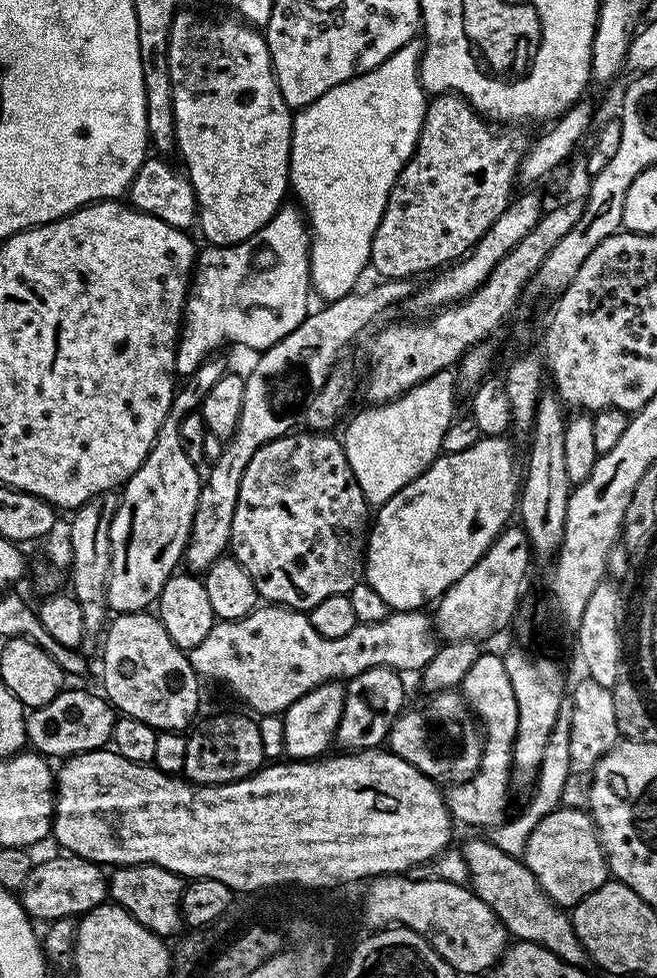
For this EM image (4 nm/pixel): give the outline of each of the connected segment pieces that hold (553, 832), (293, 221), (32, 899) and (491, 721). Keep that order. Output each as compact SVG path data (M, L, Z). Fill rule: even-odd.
M555 808L530 834L522 857L525 866L538 878L538 886L561 908L571 910L598 886L608 883L610 873L600 836L591 815L582 808Z
M295 203L281 206L262 230L237 244L208 246L197 255L190 281L190 291L184 302L184 314L180 334L176 341L176 376L190 378L198 366L217 351L219 344L241 344L244 348L263 350L274 346L290 330L294 330L308 317L308 292L310 296L310 273L308 250L310 229L306 217Z
M59 854L53 860L37 863L26 878L26 886L20 889L18 899L24 911L33 921L51 922L68 917L76 918L85 912L100 907L109 899L108 876L101 865L80 856Z
M485 651L474 662L470 670L467 670L462 685L462 695L464 703L472 709L472 715L476 717L481 729L486 733L484 736L484 753L480 759L478 770L470 779L461 784L451 785L446 792L446 803L448 813L451 814L453 821L469 824L472 828L485 828L491 830L497 824L503 824L508 812L508 791L512 788L512 776L514 769L512 766L512 751L514 742L518 734L518 702L514 698L514 686L510 682L510 674L506 674L504 656L495 656L492 652Z

